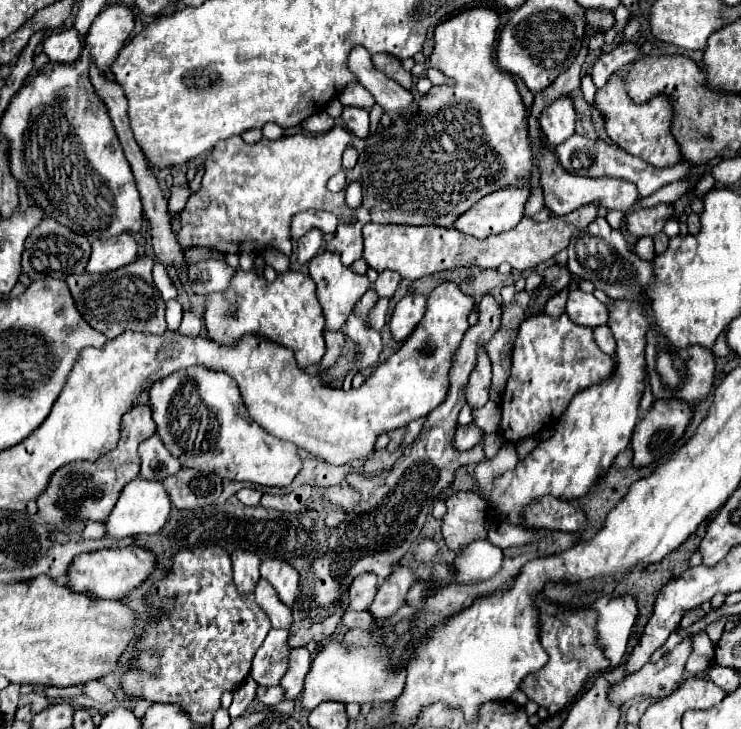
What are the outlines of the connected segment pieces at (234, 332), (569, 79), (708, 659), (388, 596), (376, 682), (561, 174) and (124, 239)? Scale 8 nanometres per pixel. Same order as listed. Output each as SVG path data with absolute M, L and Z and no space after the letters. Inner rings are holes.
M237 270L231 282L231 290L225 294L213 294L205 304L207 334L215 344L233 346L241 338L255 334L293 350L295 360L303 370L317 366L325 354L323 322L321 306L315 298L315 284L309 276L303 274L279 274L271 288L267 288L267 280L259 278L253 270ZM271 294L285 298L271 298Z
M581 50L581 54L569 66L569 70L561 72L551 86L547 86L543 92L535 94L535 104L533 104L533 110L531 110L531 116L529 116L529 130L539 130L537 116L539 116L541 110L545 110L545 106L555 102L555 98L559 98L561 94L573 92L575 88L581 86L581 64L583 64L583 60L585 60L585 50Z
M703 632L703 634L697 634L693 638L693 652L685 664L685 670L693 676L697 674L703 674L705 670L711 668L711 664L715 664L715 654L713 654L713 642L709 640L709 636Z
M409 566L395 568L391 572L391 576L379 586L377 596L375 596L369 612L377 620L393 616L405 604L405 594L411 590L411 586L415 582L417 582L417 578Z
M381 630L373 632L375 640L369 648L351 648L347 650L341 642L337 644L327 644L323 650L317 652L311 670L305 676L305 684L303 684L303 692L301 692L301 706L303 710L313 710L315 706L319 706L321 702L357 702L357 704L365 704L365 702L391 702L395 700L403 686L405 686L405 674L399 674L397 664L391 664L387 658L387 652L383 648L379 648L381 644Z
M539 150L539 168L541 168L541 186L545 194L545 206L555 214L555 216L565 216L579 206L585 204L599 204L605 210L621 210L629 212L639 200L637 186L627 180L617 180L617 178L579 178L567 174L559 164L557 158L551 152Z
M123 232L119 236L111 236L107 240L95 240L91 244L91 258L87 264L87 272L103 274L117 270L137 258L137 240Z

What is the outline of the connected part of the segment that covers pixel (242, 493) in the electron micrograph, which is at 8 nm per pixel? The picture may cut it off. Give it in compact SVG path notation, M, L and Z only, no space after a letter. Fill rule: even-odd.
M243 488L243 490L239 490L237 492L237 498L243 502L243 504L259 504L259 500L261 500L261 496L263 496L263 492L259 492L257 488Z

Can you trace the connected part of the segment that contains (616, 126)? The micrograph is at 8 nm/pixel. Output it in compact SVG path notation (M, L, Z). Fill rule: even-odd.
M613 74L597 94L597 108L601 108L603 118L605 118L605 132L607 136L625 152L657 166L657 168L667 168L675 166L683 160L679 144L675 142L671 134L671 122L675 118L675 112L671 110L669 98L665 94L657 94L657 98L651 98L651 102L635 104L631 98L627 98L627 90L623 86L623 76Z

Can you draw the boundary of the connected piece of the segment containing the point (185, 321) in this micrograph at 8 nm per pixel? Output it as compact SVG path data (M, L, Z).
M191 311L184 313L178 332L184 335L198 336L201 331L201 319Z

